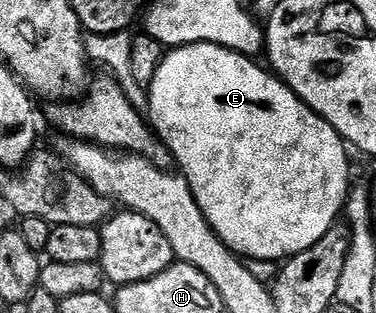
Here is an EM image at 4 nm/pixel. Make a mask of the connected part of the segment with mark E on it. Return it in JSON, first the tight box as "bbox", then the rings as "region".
{"bbox":[147,41,351,262],"region":[[[201,41],[198,45],[178,45],[170,48],[165,58],[159,63],[159,71],[155,71],[155,79],[147,86],[147,93],[149,93],[147,117],[157,136],[161,138],[161,142],[173,153],[176,168],[187,179],[207,223],[217,232],[219,240],[242,258],[254,257],[257,261],[278,260],[277,262],[280,262],[282,259],[295,256],[299,251],[307,251],[311,243],[323,239],[323,235],[327,235],[329,228],[338,224],[346,208],[351,186],[350,150],[346,142],[341,140],[341,134],[335,131],[331,123],[327,123],[324,117],[320,117],[314,109],[303,104],[280,77],[274,75],[268,68],[260,69],[253,61],[256,60],[252,56],[237,53],[233,49],[225,49],[222,45],[211,45],[208,41]]]}

